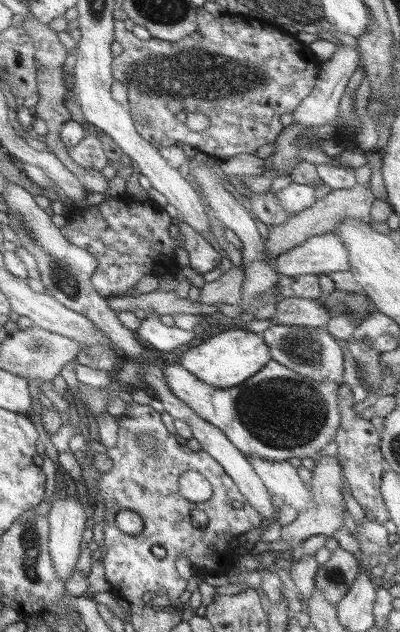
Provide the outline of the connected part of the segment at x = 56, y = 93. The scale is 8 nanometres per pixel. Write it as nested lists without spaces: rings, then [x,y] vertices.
[[[25,18],[25,22],[23,22],[23,30],[25,30],[25,34],[31,38],[31,42],[33,42],[33,48],[35,48],[35,68],[37,68],[37,94],[39,94],[39,100],[37,100],[37,104],[35,104],[35,118],[37,120],[41,120],[41,122],[45,122],[45,126],[47,126],[47,140],[45,140],[45,146],[47,146],[47,150],[51,150],[55,156],[57,156],[57,160],[81,182],[81,186],[85,188],[85,190],[89,190],[89,194],[91,192],[97,192],[97,194],[103,194],[105,190],[107,190],[107,178],[105,176],[101,176],[101,172],[97,172],[97,170],[85,170],[85,168],[81,168],[81,166],[75,166],[75,162],[71,162],[71,158],[69,158],[69,154],[67,154],[67,146],[61,142],[61,138],[59,138],[59,130],[61,130],[61,126],[69,120],[69,112],[65,110],[65,88],[63,88],[63,72],[59,70],[61,66],[63,66],[63,62],[65,62],[65,54],[67,54],[67,50],[65,50],[65,46],[61,46],[61,42],[55,38],[55,32],[53,30],[49,30],[49,26],[41,26],[41,24],[37,24],[33,18]]]

